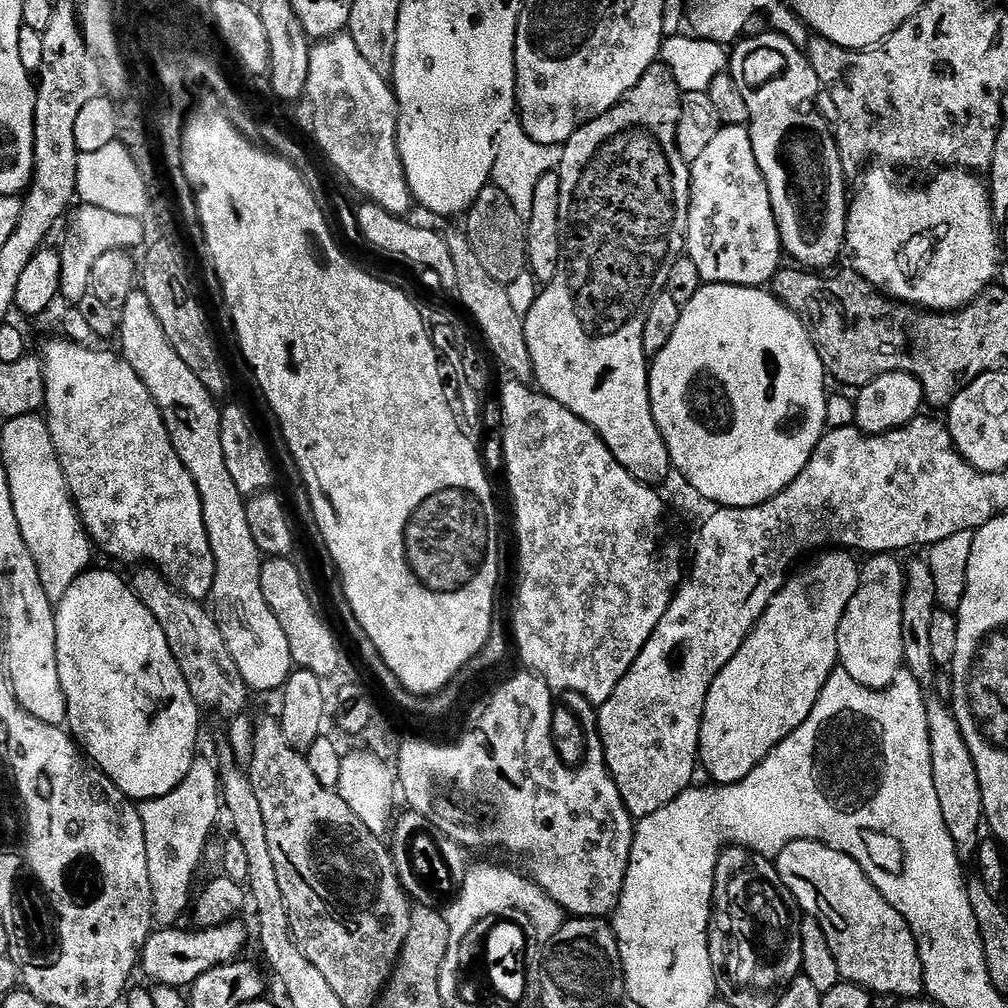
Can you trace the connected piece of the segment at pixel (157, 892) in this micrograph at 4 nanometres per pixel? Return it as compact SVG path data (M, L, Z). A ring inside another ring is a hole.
M197 758L190 766L186 778L170 794L157 800L146 800L139 805L142 830L146 834L146 854L150 862L152 887L152 919L160 928L181 923L194 900L192 883L208 844L208 831L212 828L212 812L221 811L220 773L217 765Z

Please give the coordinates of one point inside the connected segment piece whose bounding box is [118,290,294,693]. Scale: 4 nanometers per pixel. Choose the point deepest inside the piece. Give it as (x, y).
(255, 641)

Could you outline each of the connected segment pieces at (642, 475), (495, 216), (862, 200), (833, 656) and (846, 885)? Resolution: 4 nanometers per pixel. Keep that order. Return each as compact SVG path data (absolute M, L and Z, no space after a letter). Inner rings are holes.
M657 62L642 74L638 86L629 92L627 97L612 107L609 112L594 118L586 126L582 126L563 145L564 157L558 169L562 182L562 198L558 206L560 219L560 269L554 274L554 282L543 285L540 297L528 308L528 316L523 317L526 346L530 346L532 373L534 384L545 396L554 398L566 410L570 410L582 422L586 422L604 440L607 448L612 450L617 462L638 482L649 486L660 486L673 471L672 459L668 453L666 442L658 430L650 404L648 389L649 357L644 354L642 334L646 330L646 314L650 314L650 306L654 306L654 298L665 291L670 278L670 266L679 260L686 248L688 238L688 207L692 204L692 170L689 161L682 158L676 145L676 131L680 121L682 91L675 81L674 74L664 63Z
M489 186L478 194L478 198L472 203L466 213L468 225L466 231L470 246L474 246L474 254L478 262L482 262L486 274L494 278L494 282L505 286L512 286L515 280L521 278L528 270L528 237L526 222L514 210L510 198L502 194L495 186Z
M869 167L863 173L863 175L865 174L864 189L857 196L855 193L854 199L851 201L848 209L848 225L846 226L846 234L844 235L844 246L847 255L852 255L850 267L858 274L862 274L862 278L866 278L866 282L873 284L881 292L891 297L891 299L911 304L917 310L927 310L930 312L957 311L968 304L972 304L982 293L993 287L995 280L992 279L1000 272L1000 236L996 233L998 221L994 215L989 185L985 181L983 184L980 181L981 177L979 175L973 174L968 170L940 170L937 171L940 173L929 182L928 188L908 189L906 185L899 184L898 181L891 180L888 177L887 170L889 171L889 169L887 167L876 167L880 168Z
M828 550L821 556L824 557L814 561L805 572L789 575L746 642L742 642L742 650L726 662L718 678L714 678L710 694L706 694L698 760L703 771L705 768L716 779L713 781L717 785L742 782L742 778L761 764L774 746L794 734L794 730L810 718L810 710L814 710L822 686L826 686L830 674L838 667L838 626L846 606L850 606L850 598L854 598L858 590L862 568L859 563L856 565L857 557L848 550Z
M813 840L790 842L774 857L774 863L782 882L796 899L801 913L813 916L822 926L822 934L826 934L826 942L830 942L830 950L834 950L834 958L838 962L838 970L845 981L857 984L868 992L896 995L905 1001L914 1000L925 995L924 967L918 954L918 946L906 918L882 898L880 891L866 878L862 866L854 862L846 854Z

